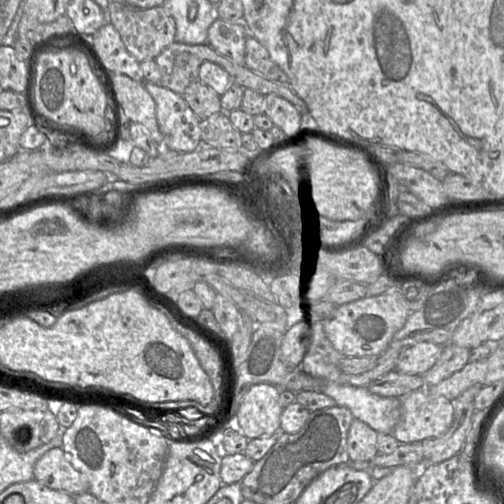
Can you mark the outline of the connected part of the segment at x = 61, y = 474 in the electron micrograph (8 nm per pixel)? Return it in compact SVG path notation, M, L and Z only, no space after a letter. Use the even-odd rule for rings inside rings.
M61 448L44 453L34 466L34 480L50 489L66 492L72 496L89 491L87 477L77 471Z

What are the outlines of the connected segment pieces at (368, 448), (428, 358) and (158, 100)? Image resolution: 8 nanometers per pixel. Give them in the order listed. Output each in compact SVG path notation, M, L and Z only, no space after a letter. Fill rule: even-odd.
M353 419L347 435L347 452L350 461L370 461L377 454L380 434L369 425Z
M418 342L404 348L395 369L402 373L422 375L439 358L443 345L434 342Z
M144 82L156 104L156 117L163 135L162 148L187 153L202 145L200 119L195 115L183 95L160 84Z

